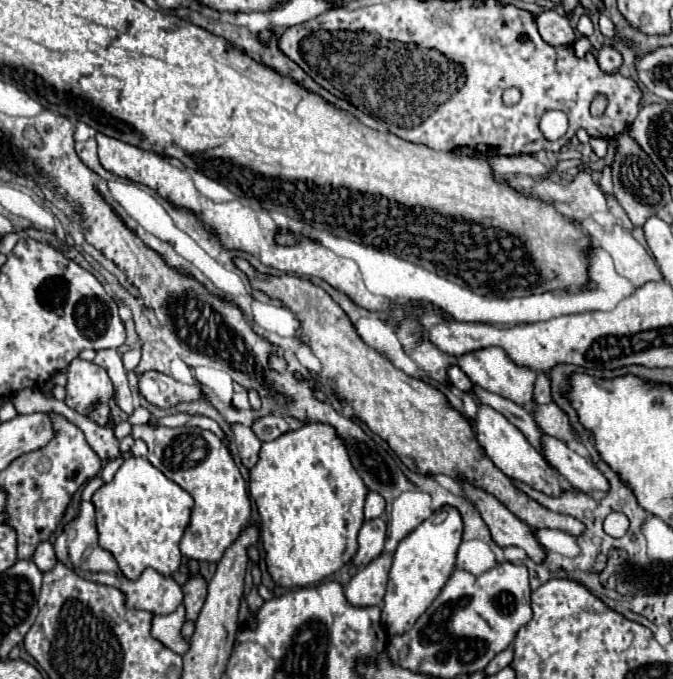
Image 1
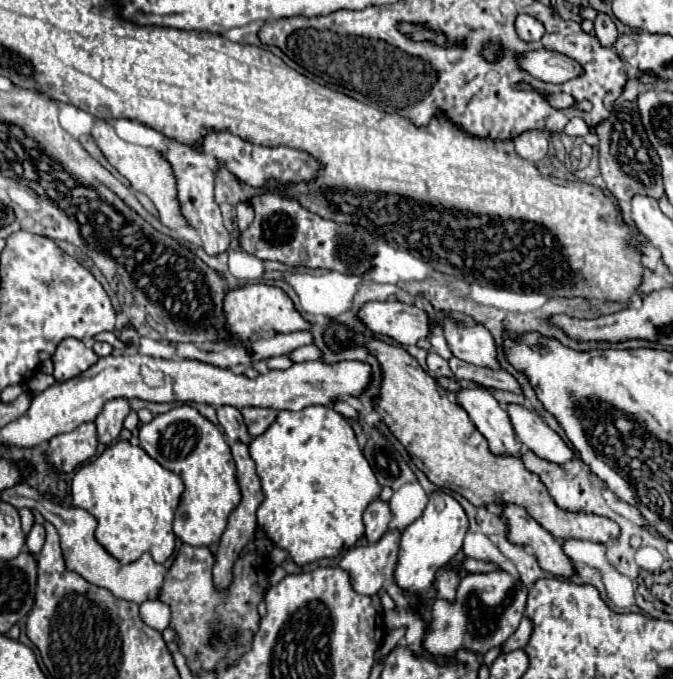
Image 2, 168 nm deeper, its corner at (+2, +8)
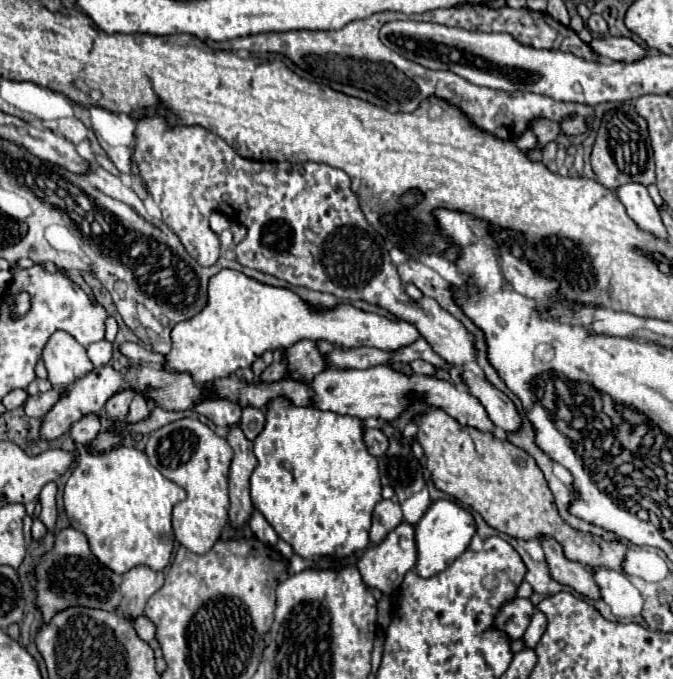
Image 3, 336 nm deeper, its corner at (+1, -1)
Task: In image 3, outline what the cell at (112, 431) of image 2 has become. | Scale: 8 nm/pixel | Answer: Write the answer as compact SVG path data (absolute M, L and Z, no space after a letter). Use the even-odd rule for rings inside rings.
M133 390L117 392L117 394L105 404L105 416L107 416L113 424L125 422L125 416L127 416L127 412L129 412L129 404L131 404L133 396L135 396Z

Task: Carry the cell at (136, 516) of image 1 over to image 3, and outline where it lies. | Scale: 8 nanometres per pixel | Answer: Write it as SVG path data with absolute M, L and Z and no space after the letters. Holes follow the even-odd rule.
M127 446L113 448L111 452L105 452L99 456L83 452L63 492L65 512L71 526L87 534L91 552L97 556L101 564L105 564L117 574L125 574L127 570L139 564L149 566L151 570L163 570L169 564L173 542L175 542L171 514L173 514L173 506L181 500L185 500L185 490L173 484L171 480L167 480L157 468L153 468L145 452L137 448L127 448Z

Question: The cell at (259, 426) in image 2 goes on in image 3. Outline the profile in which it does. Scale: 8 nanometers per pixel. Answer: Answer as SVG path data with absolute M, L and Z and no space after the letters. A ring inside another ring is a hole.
M245 408L239 426L241 426L243 434L247 436L247 440L255 440L265 428L265 412L261 412L257 408Z

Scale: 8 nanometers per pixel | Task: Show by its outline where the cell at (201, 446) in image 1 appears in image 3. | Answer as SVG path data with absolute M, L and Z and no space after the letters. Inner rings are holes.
M183 418L183 420L177 420L177 422L171 422L171 424L167 424L167 426L163 426L163 428L159 428L157 432L151 432L149 434L149 440L147 440L147 446L145 446L145 452L147 452L147 456L149 456L149 462L165 476L165 478L169 478L169 480L173 480L175 484L179 484L185 492L187 492L187 498L185 498L185 502L179 502L179 504L175 504L175 508L173 508L173 530L175 530L175 538L177 538L177 542L179 544L183 544L185 548L189 548L191 552L195 552L195 554L207 554L211 548L213 548L213 544L219 540L219 536L221 536L221 532L223 532L223 528L225 528L225 524L227 524L227 512L229 512L229 496L227 496L227 478L229 478L229 464L231 464L231 458L233 458L233 450L229 448L229 444L227 444L227 440L225 438L219 438L207 424L203 424L203 422L199 422L199 420L195 420L195 418Z

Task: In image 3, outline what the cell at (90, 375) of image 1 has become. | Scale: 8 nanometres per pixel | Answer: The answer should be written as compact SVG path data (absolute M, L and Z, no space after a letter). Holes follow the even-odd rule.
M55 332L43 348L43 362L49 372L49 382L53 386L69 386L93 370L93 364L81 344L67 334Z

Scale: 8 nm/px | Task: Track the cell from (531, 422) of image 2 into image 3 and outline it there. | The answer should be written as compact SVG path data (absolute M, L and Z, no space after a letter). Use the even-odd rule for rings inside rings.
M473 372L463 374L469 392L485 406L489 418L493 420L495 426L503 428L509 434L517 434L523 428L523 418L519 416L515 404L511 398L507 398L503 392L499 392L495 386L491 386L487 380L479 380Z

